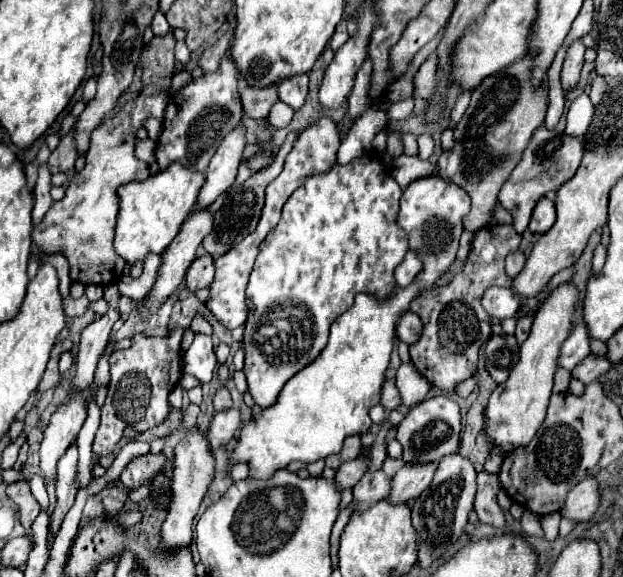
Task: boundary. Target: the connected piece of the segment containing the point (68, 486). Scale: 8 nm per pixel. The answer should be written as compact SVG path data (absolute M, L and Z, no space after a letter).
M72 444L60 458L58 462L58 480L56 480L56 498L58 504L52 512L52 536L56 536L66 512L72 508L76 492L78 492L78 484L76 484L76 466L78 466L78 446Z

